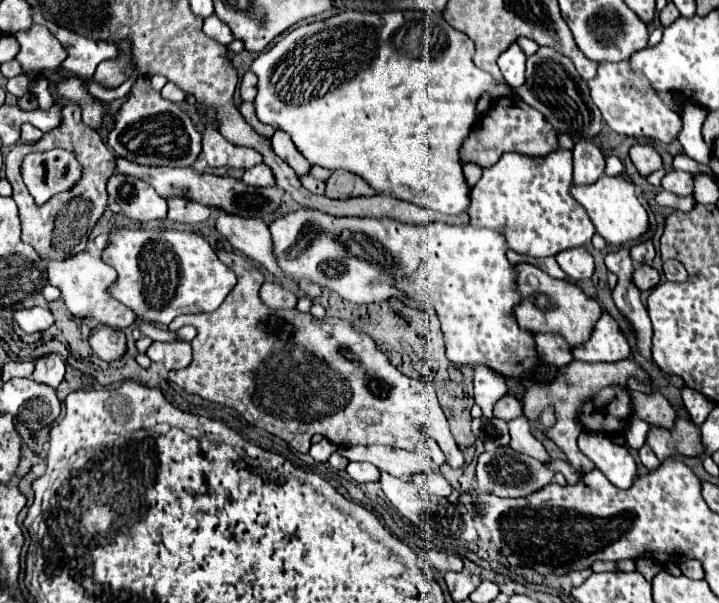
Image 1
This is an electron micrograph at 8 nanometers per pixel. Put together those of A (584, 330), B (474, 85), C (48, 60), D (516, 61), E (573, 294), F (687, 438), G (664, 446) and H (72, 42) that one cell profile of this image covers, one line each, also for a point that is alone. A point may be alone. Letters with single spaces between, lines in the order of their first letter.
A E
B
C
D
F G
H

